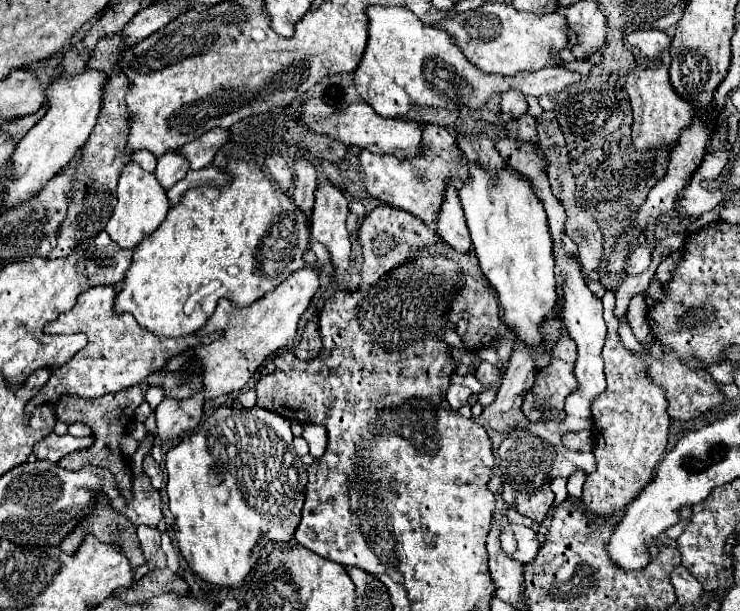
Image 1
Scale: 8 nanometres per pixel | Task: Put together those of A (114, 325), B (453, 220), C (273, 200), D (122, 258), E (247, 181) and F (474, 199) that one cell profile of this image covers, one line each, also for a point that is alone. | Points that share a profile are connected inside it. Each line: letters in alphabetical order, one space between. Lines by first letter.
A
B
C E
D
F

